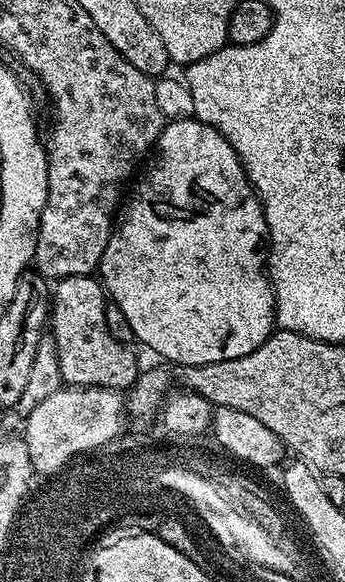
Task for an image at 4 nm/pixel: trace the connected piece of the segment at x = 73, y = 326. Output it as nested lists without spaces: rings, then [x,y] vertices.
[[[89,275],[65,277],[54,284],[49,295],[49,335],[55,341],[57,361],[61,365],[64,384],[72,387],[108,387],[122,389],[135,381],[141,372],[141,364],[135,360],[132,348],[126,343],[118,343],[105,325],[105,309],[108,300],[102,282]]]

